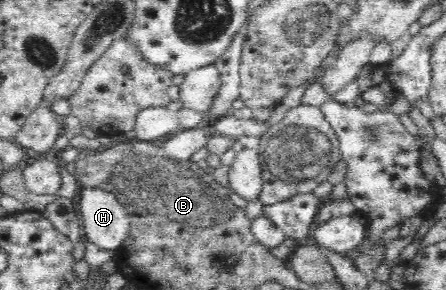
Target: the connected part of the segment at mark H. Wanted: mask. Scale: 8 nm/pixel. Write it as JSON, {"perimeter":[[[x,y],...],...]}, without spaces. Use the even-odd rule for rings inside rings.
{"perimeter":[[[83,188],[77,194],[86,243],[115,250],[130,234],[128,211],[113,193],[99,188]]]}

